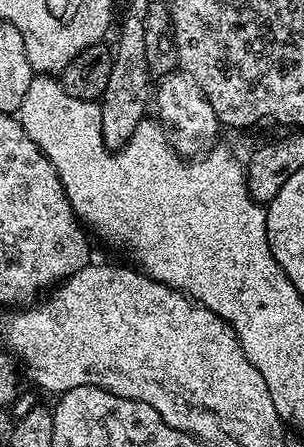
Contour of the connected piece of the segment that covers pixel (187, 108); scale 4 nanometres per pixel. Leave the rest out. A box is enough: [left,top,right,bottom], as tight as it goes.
[153,71,221,159]

